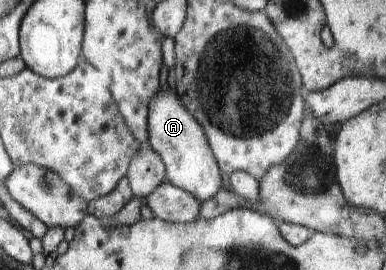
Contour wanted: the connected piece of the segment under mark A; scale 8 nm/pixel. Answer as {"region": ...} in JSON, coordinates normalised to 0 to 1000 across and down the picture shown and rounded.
{"region":[[[435,311],[415,322],[407,352],[386,374],[381,456],[383,530],[430,615],[433,670],[495,715],[518,748],[557,730],[575,696],[575,641],[541,544],[536,500]]]}

